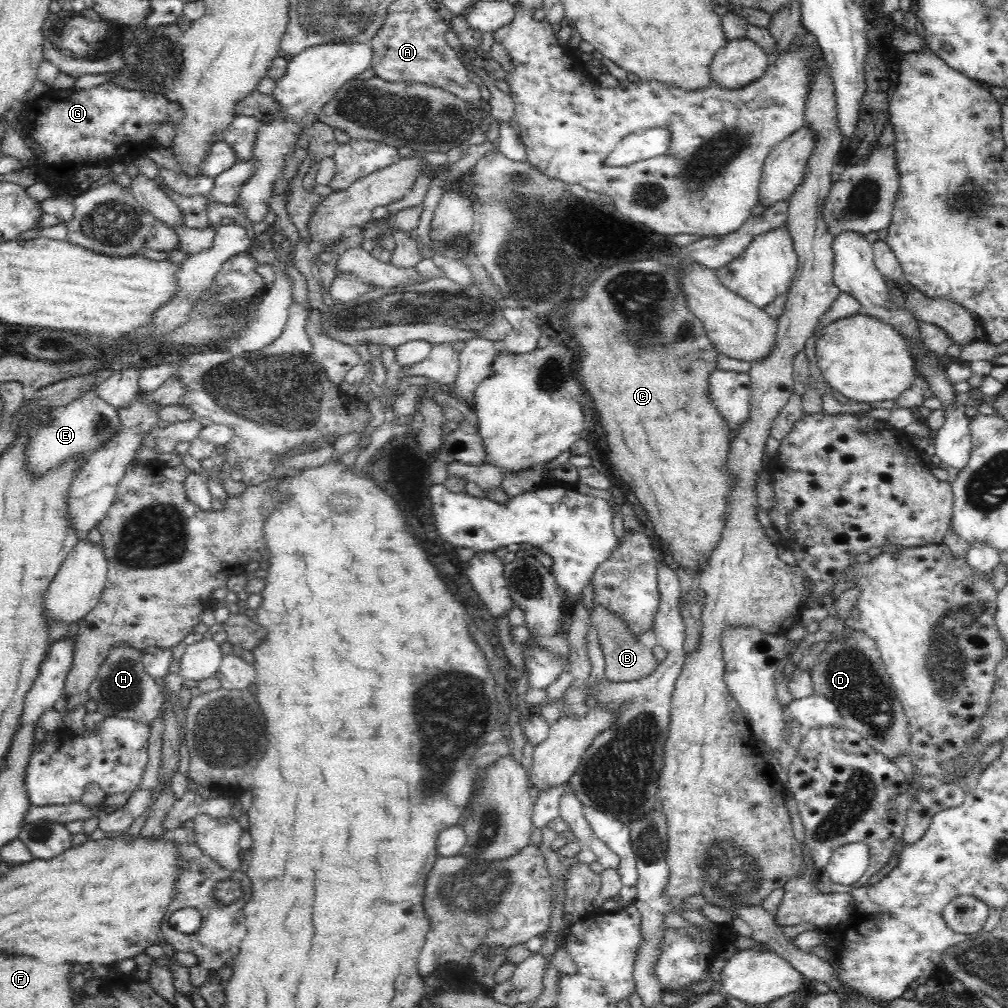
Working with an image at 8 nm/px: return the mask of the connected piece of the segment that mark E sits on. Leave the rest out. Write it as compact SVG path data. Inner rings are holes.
M91 388L66 406L53 409L50 418L38 427L24 453L27 456L27 472L31 476L42 477L70 456L83 456L83 465L90 454L101 449L118 433L121 419L118 418L117 408L104 402L96 390Z

